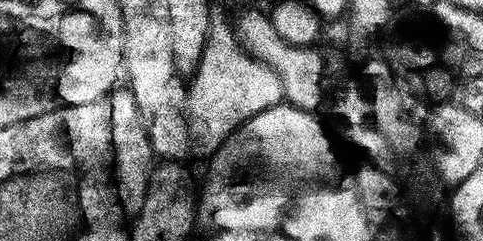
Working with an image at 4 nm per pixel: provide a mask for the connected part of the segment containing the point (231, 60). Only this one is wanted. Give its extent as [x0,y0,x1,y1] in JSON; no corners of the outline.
[188,25,284,151]

